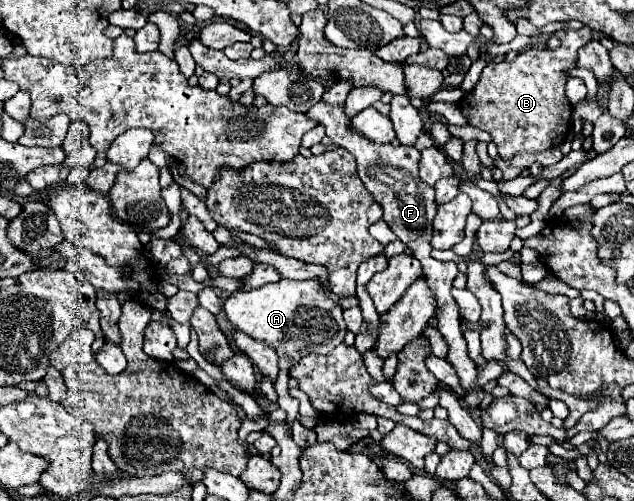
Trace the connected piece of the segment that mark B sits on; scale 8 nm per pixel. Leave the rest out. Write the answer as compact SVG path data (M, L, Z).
M591 28L559 30L555 36L561 40L557 50L523 50L511 62L487 64L477 86L461 100L461 112L467 122L491 134L503 160L523 150L543 152L545 148L553 148L571 130L571 104L565 98L567 72L577 66L577 50L591 40Z

